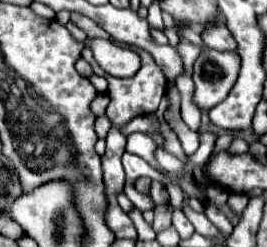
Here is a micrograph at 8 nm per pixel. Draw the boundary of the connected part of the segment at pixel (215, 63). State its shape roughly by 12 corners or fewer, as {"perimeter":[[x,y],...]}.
{"perimeter":[[204,49],[194,61],[200,111],[226,99],[240,55]]}

